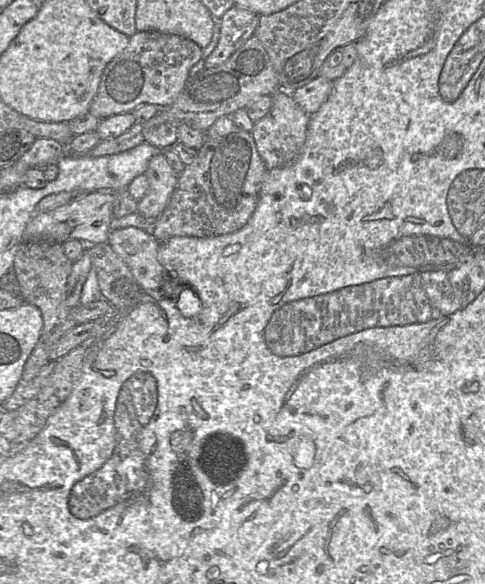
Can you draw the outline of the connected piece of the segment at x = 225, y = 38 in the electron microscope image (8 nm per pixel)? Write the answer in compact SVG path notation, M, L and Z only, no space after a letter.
M234 5L217 21L220 23L220 38L217 46L205 61L206 69L223 64L254 35L259 16Z

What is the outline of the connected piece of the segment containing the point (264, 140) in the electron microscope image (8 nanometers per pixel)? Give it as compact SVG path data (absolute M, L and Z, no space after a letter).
M282 91L273 93L271 97L270 111L254 123L251 131L258 153L268 170L285 167L298 158L305 144L310 120L310 115Z

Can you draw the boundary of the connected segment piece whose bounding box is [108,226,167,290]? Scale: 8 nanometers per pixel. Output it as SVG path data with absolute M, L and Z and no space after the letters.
M137 227L110 230L108 244L131 270L141 290L158 289L167 270L157 259L159 241Z

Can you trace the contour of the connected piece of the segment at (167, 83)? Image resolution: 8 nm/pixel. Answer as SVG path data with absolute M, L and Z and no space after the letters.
M137 31L130 37L125 50L105 67L97 93L89 107L89 113L99 120L103 120L113 115L132 112L141 104L171 106L188 79L190 69L201 59L201 56L202 49L189 39L158 31Z

